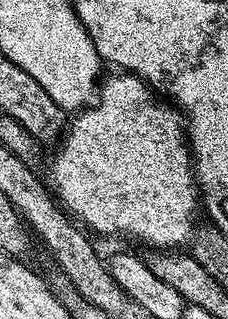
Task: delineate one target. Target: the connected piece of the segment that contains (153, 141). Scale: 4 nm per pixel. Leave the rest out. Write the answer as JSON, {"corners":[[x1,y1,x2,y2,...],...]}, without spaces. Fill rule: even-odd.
{"corners":[[114,75,118,76,108,77,106,85,105,80,101,85,100,95,97,97,98,105,79,111,75,120,73,117,61,141,62,149,54,160,53,191,61,207,71,217,81,221,91,233,103,232,110,236,113,232,123,232,126,236,143,240,150,244,146,246,156,250,177,249,191,239,192,229,195,227,194,207,197,204,199,207,200,204,200,192,196,187,192,167,192,153,184,135,183,117,169,103,159,99,150,85,138,76]]}

